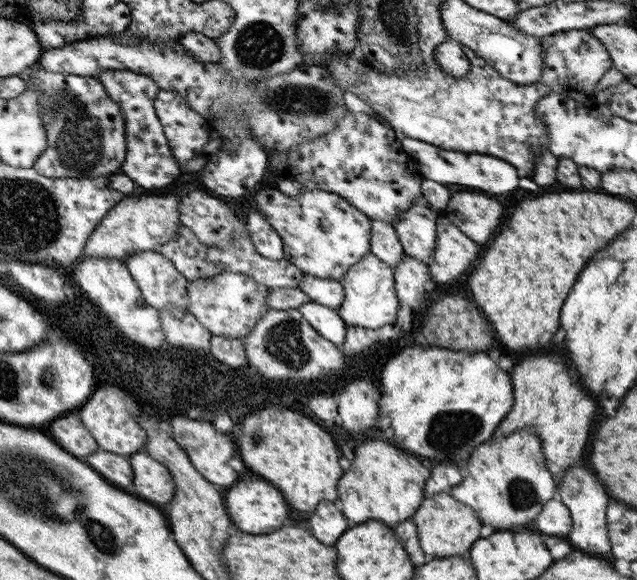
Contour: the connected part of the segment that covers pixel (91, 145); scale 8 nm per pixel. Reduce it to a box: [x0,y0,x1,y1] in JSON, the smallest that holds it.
[17,63,126,179]

